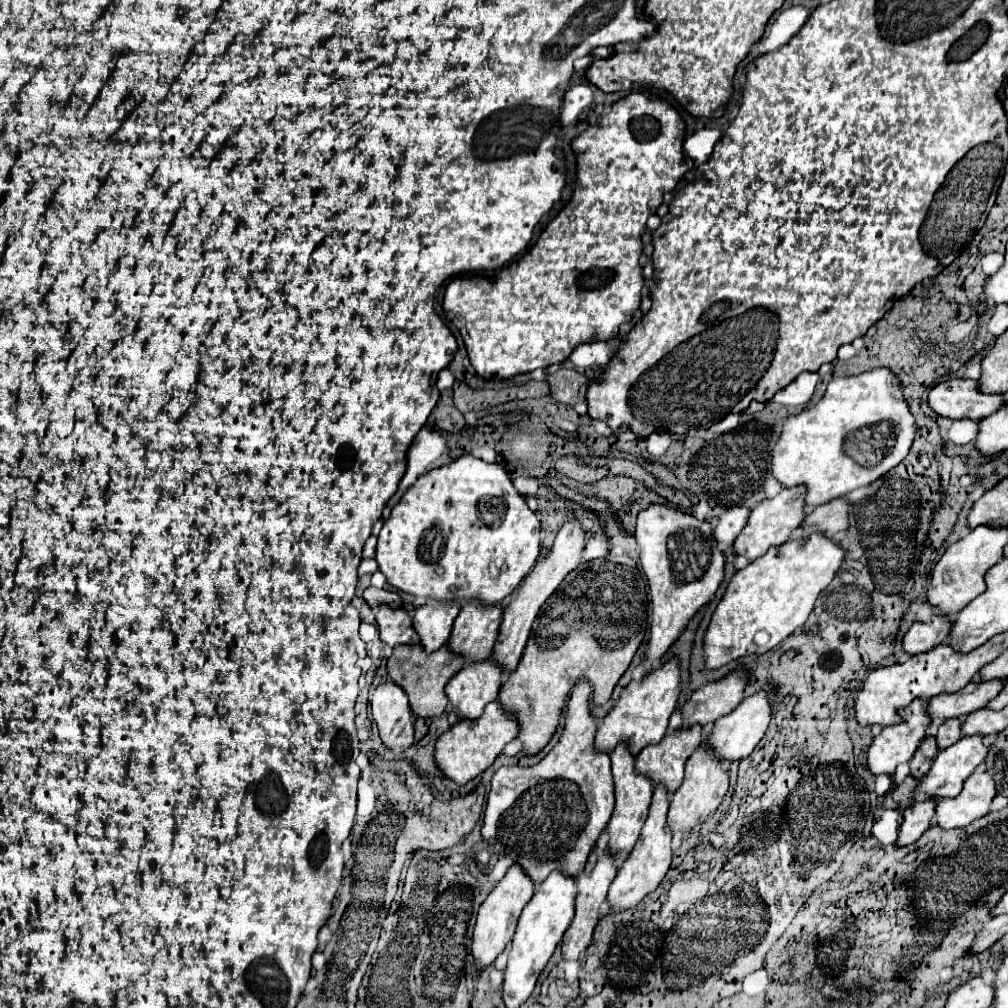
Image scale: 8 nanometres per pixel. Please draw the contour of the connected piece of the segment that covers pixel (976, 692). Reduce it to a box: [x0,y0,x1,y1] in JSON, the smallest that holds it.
[927,679,1003,721]

